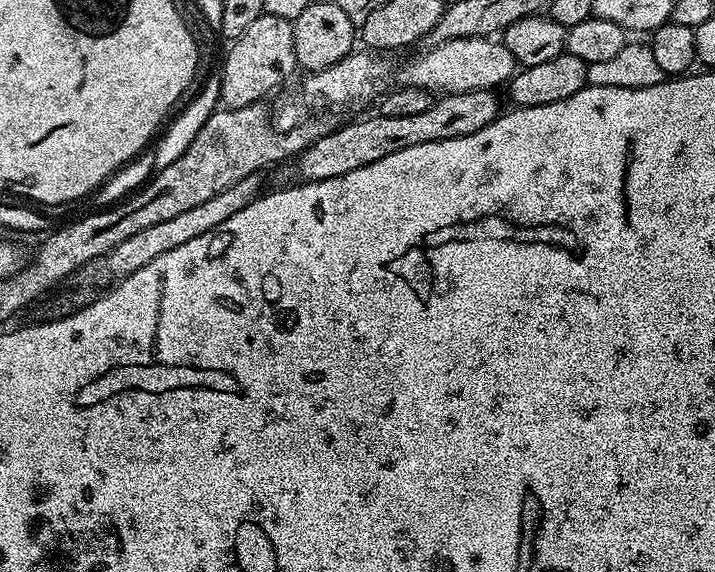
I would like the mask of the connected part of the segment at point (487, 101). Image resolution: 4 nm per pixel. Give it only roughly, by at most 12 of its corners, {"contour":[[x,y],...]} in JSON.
{"contour":[[487,88],[449,92],[407,118],[373,114],[295,157],[304,182],[386,154],[474,134],[501,115]]}

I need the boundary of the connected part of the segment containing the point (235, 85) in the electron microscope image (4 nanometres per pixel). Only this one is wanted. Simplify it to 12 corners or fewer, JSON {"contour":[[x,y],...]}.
{"contour":[[259,16],[231,41],[223,107],[261,103],[297,71],[292,21]]}

